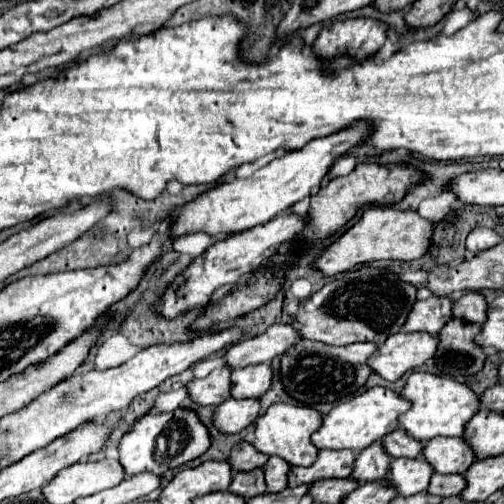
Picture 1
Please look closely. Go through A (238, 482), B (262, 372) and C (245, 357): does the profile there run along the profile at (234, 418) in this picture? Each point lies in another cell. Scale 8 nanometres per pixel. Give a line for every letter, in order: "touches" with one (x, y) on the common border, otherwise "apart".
A: apart
B: touches (244, 398)
C: apart

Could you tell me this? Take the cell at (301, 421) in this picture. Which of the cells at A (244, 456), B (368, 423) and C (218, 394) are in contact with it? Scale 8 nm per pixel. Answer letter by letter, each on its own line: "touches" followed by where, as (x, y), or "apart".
A: touches (258, 450)
B: touches (314, 432)
C: apart

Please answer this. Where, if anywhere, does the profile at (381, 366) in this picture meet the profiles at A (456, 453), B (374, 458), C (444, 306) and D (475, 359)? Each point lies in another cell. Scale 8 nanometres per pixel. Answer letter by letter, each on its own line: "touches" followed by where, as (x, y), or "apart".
A: apart
B: apart
C: touches (419, 331)
D: touches (436, 346)

